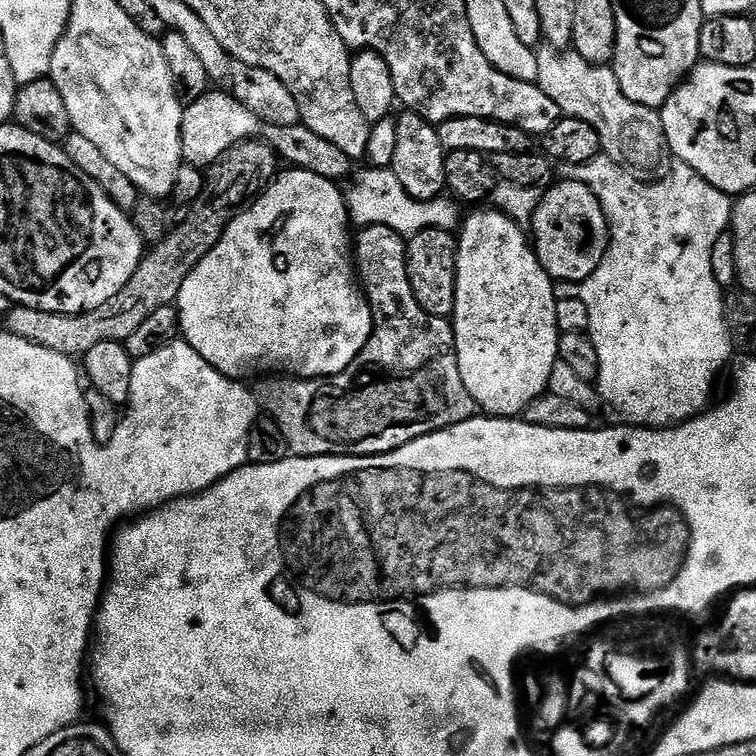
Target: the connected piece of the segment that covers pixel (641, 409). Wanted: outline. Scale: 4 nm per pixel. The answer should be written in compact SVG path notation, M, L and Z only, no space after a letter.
M603 154L594 157L585 164L563 165L563 175L582 182L596 195L602 210L614 214L610 220L610 239L608 253L602 258L598 270L590 274L590 278L572 282L567 285L566 292L569 296L579 296L582 302L586 302L586 310L590 310L590 326L586 335L594 342L594 350L598 350L598 374L595 378L597 392L605 409L609 408L617 416L619 423L633 428L675 428L677 424L685 424L693 420L701 412L709 407L708 399L712 396L712 387L720 376L720 371L728 364L728 344L730 345L730 333L728 322L724 314L726 303L725 293L720 283L714 278L714 270L710 266L710 254L714 254L714 242L718 242L721 234L729 231L732 222L733 201L722 190L710 186L690 166L677 163L672 171L663 180L649 182L640 180L634 173L628 171L618 162L614 162L609 156Z

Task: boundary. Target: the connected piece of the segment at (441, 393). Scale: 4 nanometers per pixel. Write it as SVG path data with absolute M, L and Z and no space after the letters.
M378 224L365 227L359 234L361 236L357 235L354 240L354 263L358 269L358 279L368 298L368 304L372 307L372 333L366 346L358 354L358 358L354 358L354 362L350 362L350 366L346 366L346 370L342 370L342 374L337 376L327 376L317 380L264 378L259 381L261 384L254 388L257 405L262 409L263 415L271 418L278 426L278 430L282 430L288 443L288 451L293 456L381 456L383 452L393 452L396 448L428 436L431 432L440 432L443 428L466 422L478 412L474 398L470 398L470 390L466 390L466 382L462 382L462 374L458 374L458 358L451 319L426 314L426 310L422 310L422 306L418 306L414 298L414 290L410 286L408 277L408 250L405 237L385 225Z

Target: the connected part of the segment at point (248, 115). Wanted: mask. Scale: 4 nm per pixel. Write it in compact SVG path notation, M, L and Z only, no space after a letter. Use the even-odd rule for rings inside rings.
M210 90L198 98L198 102L187 105L182 118L182 154L183 163L192 165L201 170L207 170L226 150L230 150L235 144L241 144L243 140L265 141L276 151L281 161L289 160L289 165L295 166L302 172L313 172L322 178L333 182L340 179L354 168L353 161L349 160L334 142L326 142L326 138L318 138L314 130L310 130L302 122L294 126L274 126L268 124L258 114L246 110L242 102L238 102L231 91L216 92Z

